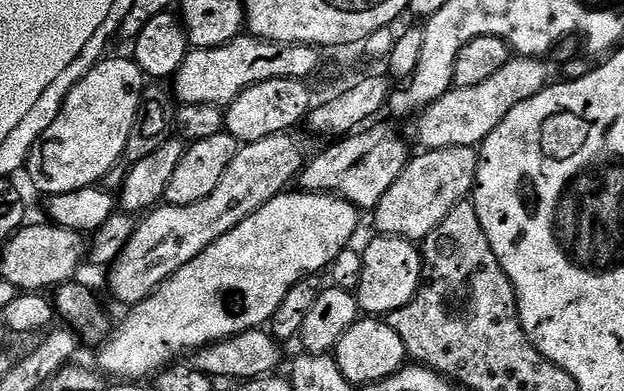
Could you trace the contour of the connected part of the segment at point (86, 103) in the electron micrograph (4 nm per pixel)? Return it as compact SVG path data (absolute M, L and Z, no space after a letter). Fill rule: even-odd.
M124 57L104 60L97 60L94 68L68 93L63 108L45 130L38 142L38 148L27 162L27 172L32 172L33 183L44 192L44 195L90 189L103 182L107 174L119 166L116 164L119 163L120 156L127 151L128 140L131 137L133 140L137 132L140 107L146 97L144 73L135 60L129 58L128 61Z

